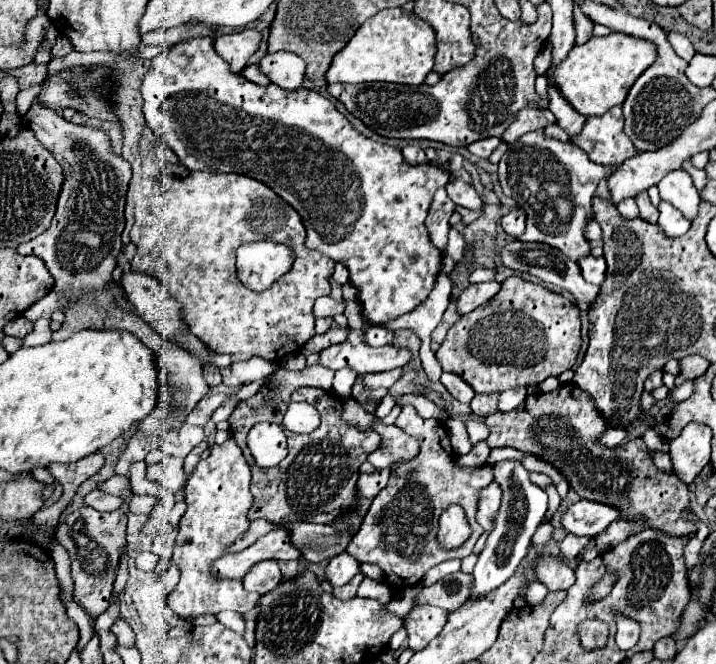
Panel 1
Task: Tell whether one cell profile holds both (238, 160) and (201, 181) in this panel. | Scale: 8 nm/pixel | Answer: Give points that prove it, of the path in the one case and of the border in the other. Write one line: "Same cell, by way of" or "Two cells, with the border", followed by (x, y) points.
Two cells, with the border (190, 172), (238, 173), (252, 177), (268, 185), (298, 213)

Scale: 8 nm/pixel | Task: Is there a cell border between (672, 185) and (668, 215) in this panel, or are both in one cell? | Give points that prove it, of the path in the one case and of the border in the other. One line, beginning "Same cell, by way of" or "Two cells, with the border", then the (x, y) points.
Two cells, with the border (662, 200), (671, 203), (671, 205), (673, 205), (673, 207), (676, 207), (679, 211), (681, 211), (681, 213), (685, 215), (687, 219), (692, 220)

